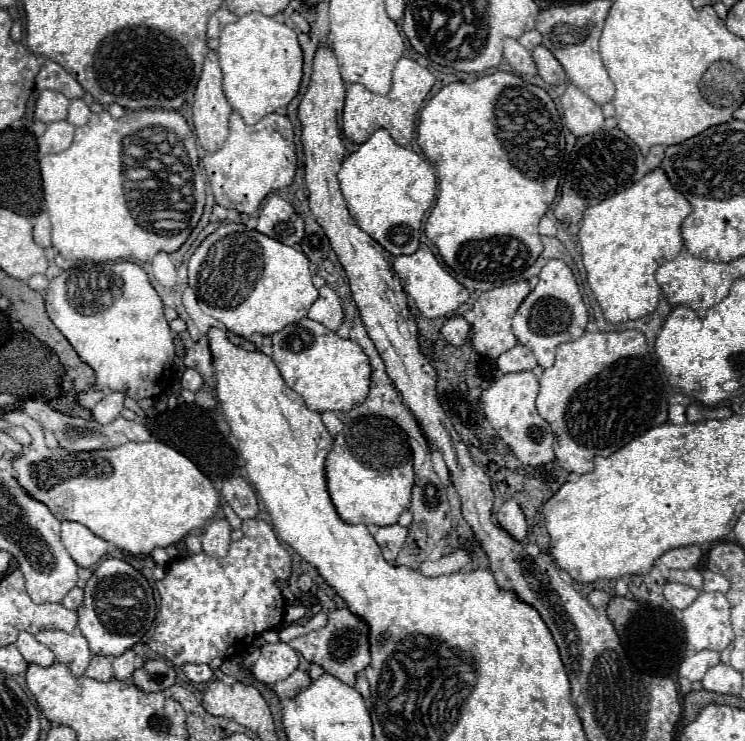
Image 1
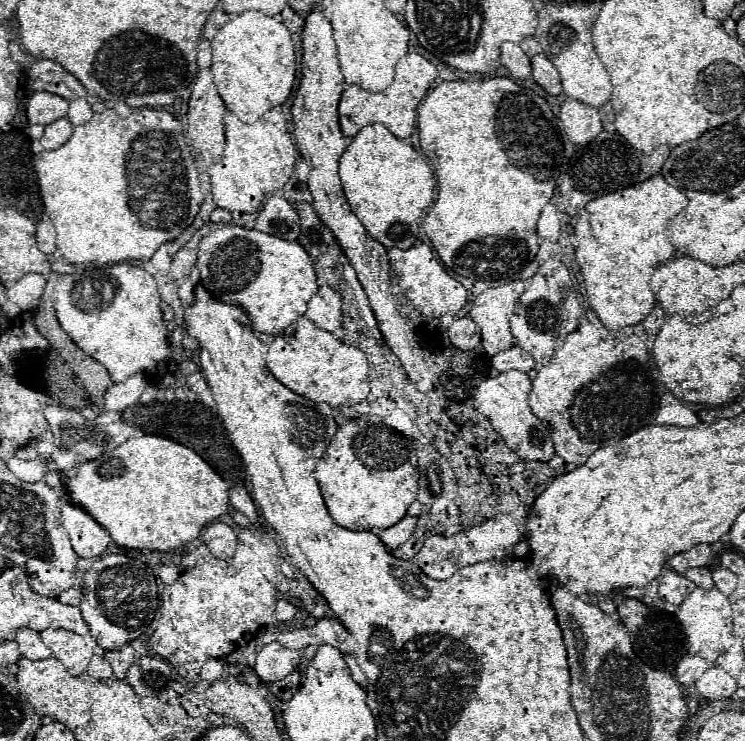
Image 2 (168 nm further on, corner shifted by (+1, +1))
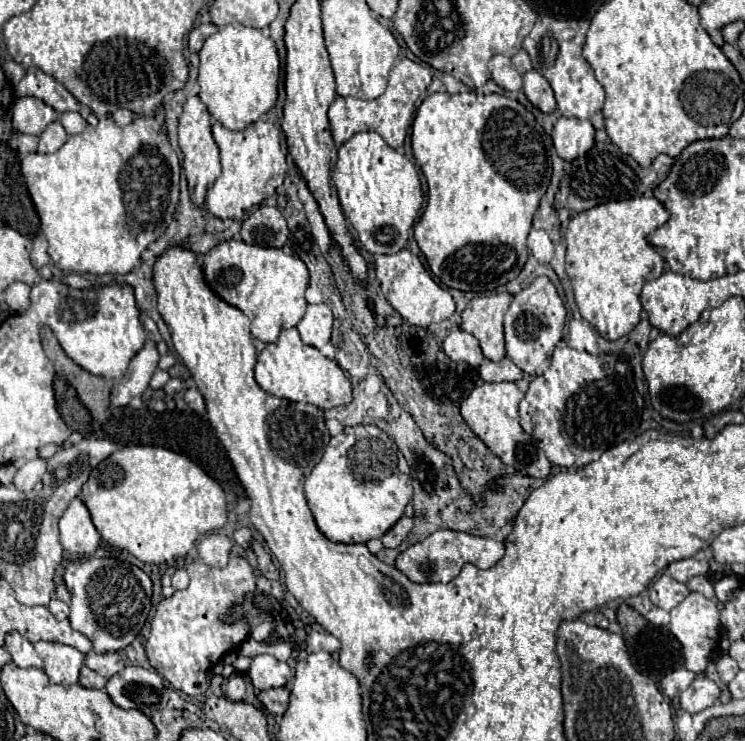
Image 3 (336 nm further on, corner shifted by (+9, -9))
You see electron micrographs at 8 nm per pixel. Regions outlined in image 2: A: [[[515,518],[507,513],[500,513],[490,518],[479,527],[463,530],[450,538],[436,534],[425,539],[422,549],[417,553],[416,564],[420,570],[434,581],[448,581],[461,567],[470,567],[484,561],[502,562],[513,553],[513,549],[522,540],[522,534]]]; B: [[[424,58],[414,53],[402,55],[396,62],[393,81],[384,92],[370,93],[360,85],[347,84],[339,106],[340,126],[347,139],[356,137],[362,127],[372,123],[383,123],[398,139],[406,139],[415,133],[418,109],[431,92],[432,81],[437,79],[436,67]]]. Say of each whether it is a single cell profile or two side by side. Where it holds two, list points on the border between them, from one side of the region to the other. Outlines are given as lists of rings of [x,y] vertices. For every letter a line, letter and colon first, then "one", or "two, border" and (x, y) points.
A: one
B: one

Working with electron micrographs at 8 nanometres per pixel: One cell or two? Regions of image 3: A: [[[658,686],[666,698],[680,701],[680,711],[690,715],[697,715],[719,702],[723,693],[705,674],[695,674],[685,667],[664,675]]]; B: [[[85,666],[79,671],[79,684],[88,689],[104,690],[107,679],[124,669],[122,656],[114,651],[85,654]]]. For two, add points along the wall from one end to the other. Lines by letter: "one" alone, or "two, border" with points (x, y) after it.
A: two, border (697, 674), (679, 694), (677, 699)
B: two, border (85, 666), (95, 670), (106, 680)

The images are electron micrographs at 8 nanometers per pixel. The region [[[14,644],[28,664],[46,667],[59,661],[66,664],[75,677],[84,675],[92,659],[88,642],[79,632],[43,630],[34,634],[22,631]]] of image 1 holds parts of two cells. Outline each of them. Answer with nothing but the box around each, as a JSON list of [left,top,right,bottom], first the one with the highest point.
[[35,630,92,677],[14,632,56,667]]

